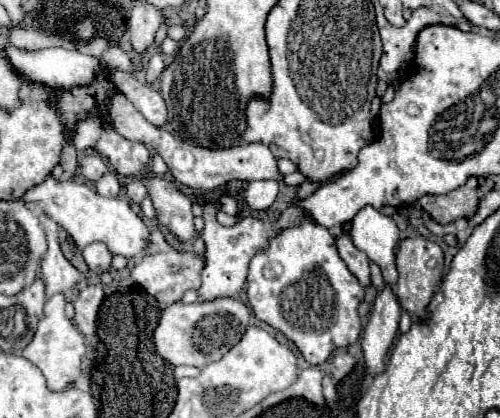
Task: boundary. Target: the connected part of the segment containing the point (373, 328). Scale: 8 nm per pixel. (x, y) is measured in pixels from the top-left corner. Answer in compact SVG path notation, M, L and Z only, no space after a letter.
M384 287L372 307L370 321L364 329L362 337L362 351L366 359L366 369L372 375L384 371L384 357L392 345L394 335L398 333L400 321L400 303L392 287Z

